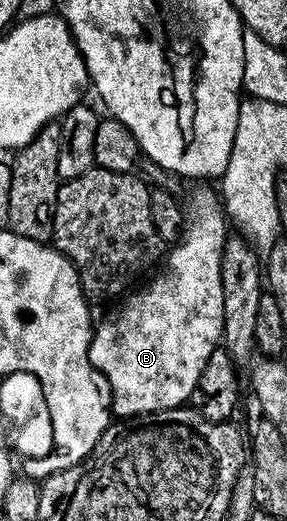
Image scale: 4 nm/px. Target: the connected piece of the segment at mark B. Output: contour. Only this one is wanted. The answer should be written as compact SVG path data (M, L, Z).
M199 189L190 198L189 208L187 204L181 239L164 257L165 269L146 288L130 291L116 305L113 317L94 327L89 360L103 380L105 375L114 417L132 418L165 408L180 408L197 389L207 358L221 344L221 253L227 239L225 224L227 217L218 193Z

